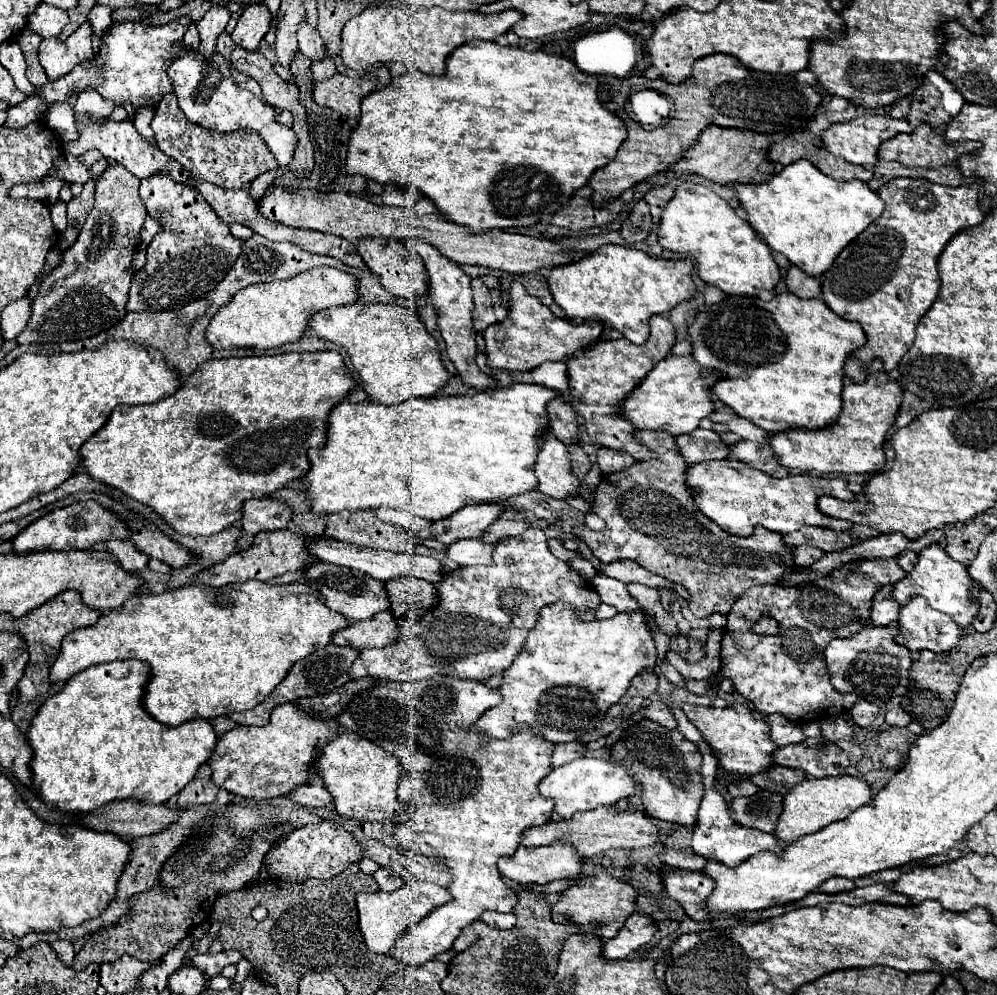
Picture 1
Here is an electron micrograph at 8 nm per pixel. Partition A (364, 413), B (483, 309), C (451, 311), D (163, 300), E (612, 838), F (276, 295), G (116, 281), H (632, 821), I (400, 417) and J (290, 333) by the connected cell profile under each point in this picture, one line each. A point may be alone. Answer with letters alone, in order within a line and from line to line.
A I
B
C
D
E H
F J
G

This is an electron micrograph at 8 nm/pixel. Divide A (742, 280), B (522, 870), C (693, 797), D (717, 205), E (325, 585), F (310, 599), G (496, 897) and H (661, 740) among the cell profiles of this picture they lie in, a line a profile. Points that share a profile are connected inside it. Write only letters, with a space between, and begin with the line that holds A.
A D
B
C H
E
F
G

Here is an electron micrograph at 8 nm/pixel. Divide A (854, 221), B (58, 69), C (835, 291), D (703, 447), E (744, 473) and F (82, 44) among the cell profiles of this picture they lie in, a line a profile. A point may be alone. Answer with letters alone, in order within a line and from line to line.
A
B F
C
D
E

